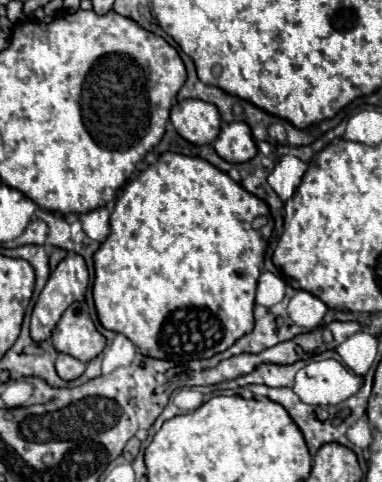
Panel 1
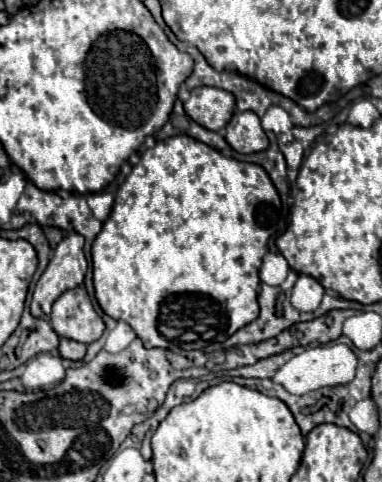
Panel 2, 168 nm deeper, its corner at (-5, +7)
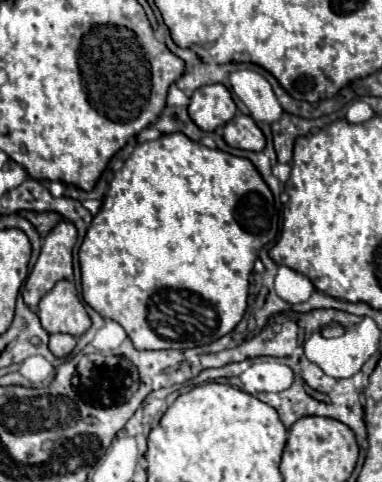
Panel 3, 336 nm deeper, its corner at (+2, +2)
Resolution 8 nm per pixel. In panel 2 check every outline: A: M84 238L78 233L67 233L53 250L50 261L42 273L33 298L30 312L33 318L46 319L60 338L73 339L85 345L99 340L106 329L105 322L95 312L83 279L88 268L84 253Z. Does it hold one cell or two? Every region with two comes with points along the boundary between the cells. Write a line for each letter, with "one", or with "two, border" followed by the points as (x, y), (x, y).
A: two, border (82, 286), (75, 286), (67, 290), (52, 305), (49, 320)

